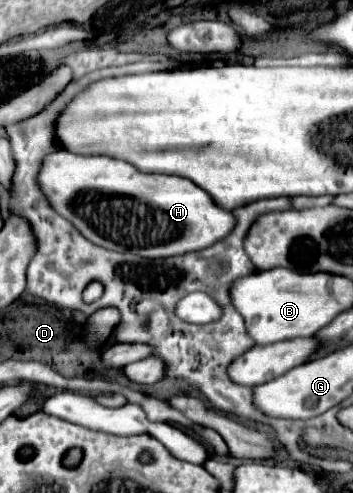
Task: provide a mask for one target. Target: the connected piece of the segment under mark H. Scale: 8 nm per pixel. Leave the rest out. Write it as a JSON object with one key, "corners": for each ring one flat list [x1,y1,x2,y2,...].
{"corners":[[57,151,49,155,39,175,41,189,49,195,53,209,69,219,89,241,107,247,111,251,133,253,139,257,173,257,191,251,201,251,213,243,225,239,237,219,233,211,219,207,209,193,197,187,191,179,177,175,143,173,127,161,113,159,107,155,77,155,71,151]]}

